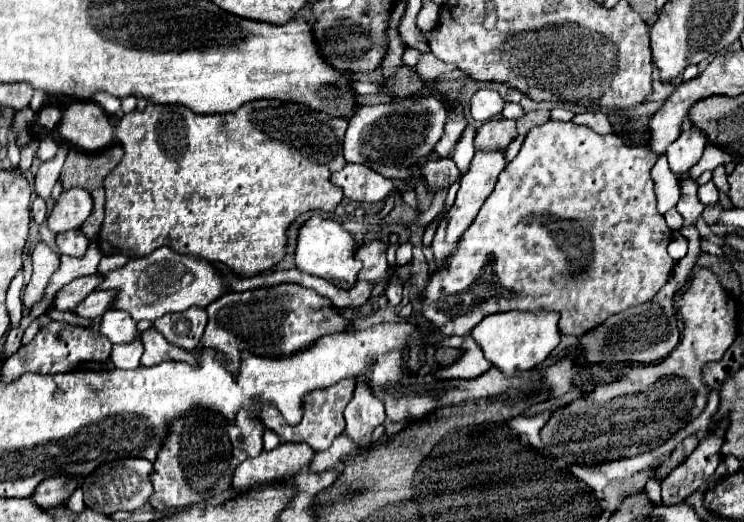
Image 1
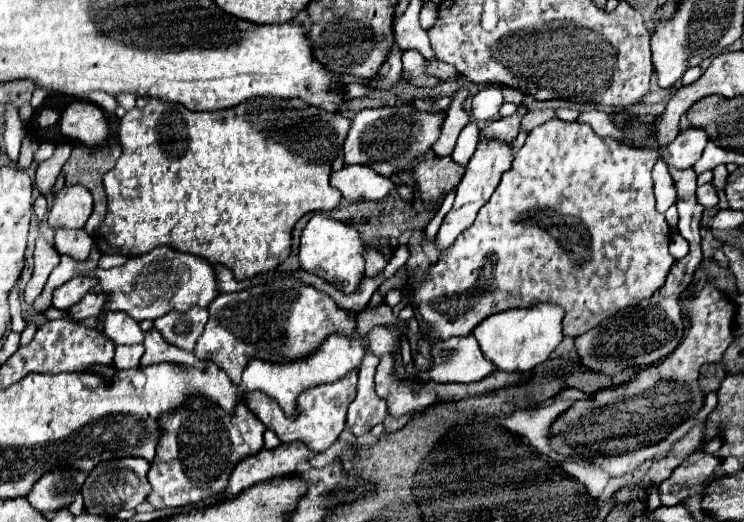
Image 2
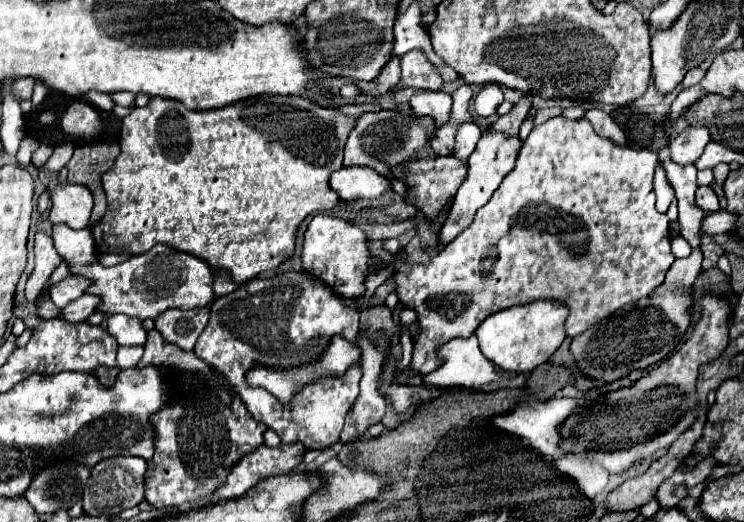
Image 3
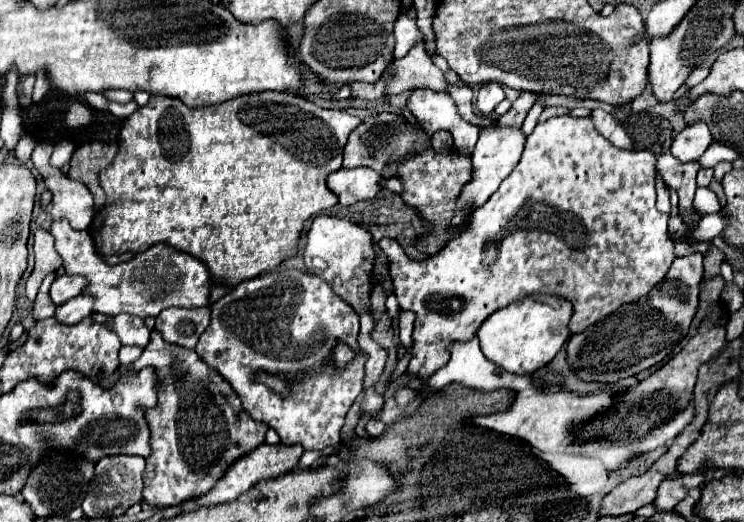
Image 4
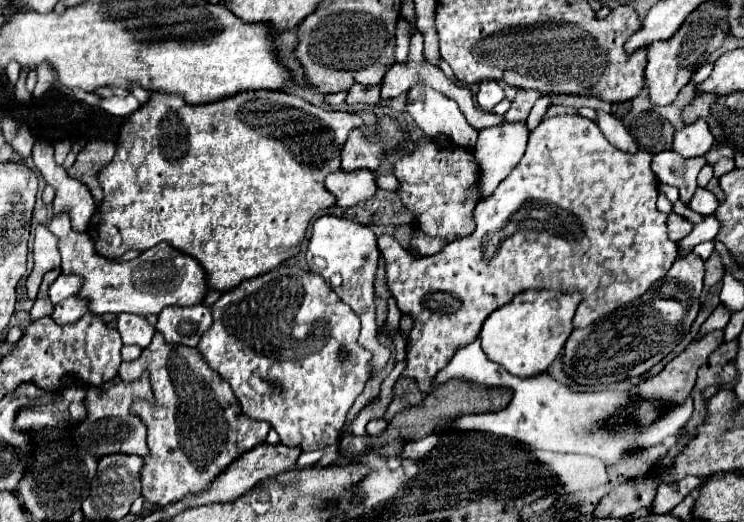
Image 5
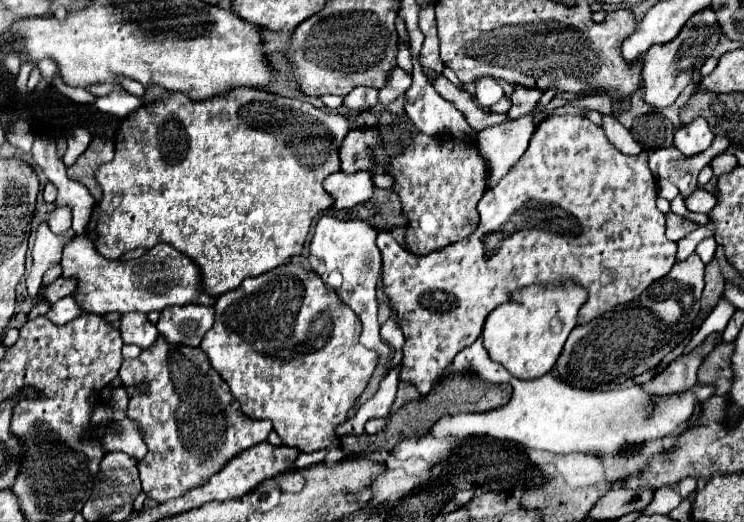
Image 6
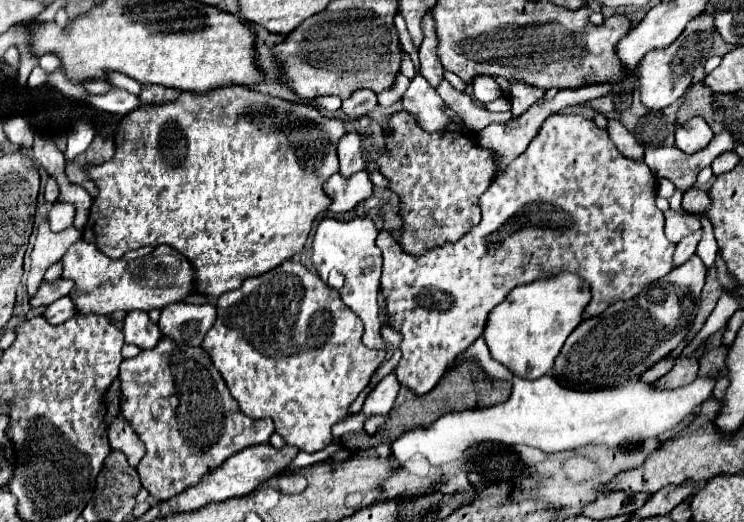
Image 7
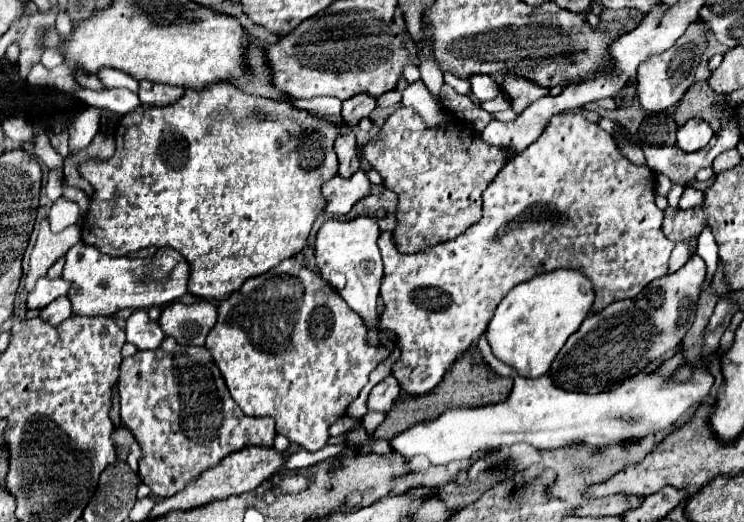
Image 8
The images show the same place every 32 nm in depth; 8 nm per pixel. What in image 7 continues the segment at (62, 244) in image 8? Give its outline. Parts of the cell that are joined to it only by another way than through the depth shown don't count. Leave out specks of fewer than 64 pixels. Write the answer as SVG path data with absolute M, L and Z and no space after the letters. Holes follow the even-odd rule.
M46 220L40 222L40 228L38 228L38 238L36 238L36 244L34 244L34 250L30 254L32 258L32 268L30 268L30 274L26 278L26 290L28 294L34 294L40 280L44 278L44 272L56 264L64 252L68 250L70 244L74 244L76 240L80 238L80 232L70 226L58 234L54 234L48 226Z

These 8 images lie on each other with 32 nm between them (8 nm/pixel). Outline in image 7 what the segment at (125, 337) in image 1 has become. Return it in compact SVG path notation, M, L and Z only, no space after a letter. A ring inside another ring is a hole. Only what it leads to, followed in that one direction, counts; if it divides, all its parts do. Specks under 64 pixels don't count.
M134 310L126 316L124 320L124 336L128 344L136 344L138 348L146 350L146 348L154 348L158 344L158 340L162 338L162 332L158 328L158 324L154 324L146 312Z

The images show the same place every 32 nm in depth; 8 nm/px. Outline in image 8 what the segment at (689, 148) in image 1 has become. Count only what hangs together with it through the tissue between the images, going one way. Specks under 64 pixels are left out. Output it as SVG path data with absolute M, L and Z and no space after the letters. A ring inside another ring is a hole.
M692 118L684 126L678 128L678 146L684 152L696 152L698 148L704 148L712 136L714 132L704 120Z

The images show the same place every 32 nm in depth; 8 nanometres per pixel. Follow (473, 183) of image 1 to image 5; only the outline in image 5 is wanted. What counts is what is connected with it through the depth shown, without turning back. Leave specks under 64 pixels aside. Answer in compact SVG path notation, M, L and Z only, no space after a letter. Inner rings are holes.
M526 120L516 122L516 124L504 122L504 124L484 128L478 132L478 142L474 146L474 154L476 154L476 160L480 164L480 182L482 184L478 188L480 188L482 198L486 198L496 188L496 184L500 184L510 174L510 170L520 162L520 158L526 150L528 136L530 136L530 130L526 126Z

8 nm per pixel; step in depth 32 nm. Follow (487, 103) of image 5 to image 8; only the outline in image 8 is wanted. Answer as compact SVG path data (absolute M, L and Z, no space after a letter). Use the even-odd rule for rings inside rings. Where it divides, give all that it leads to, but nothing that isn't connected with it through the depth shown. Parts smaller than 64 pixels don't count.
M472 74L470 84L472 84L472 94L478 100L490 100L490 98L496 98L500 94L500 86L496 86L496 82L490 76Z

